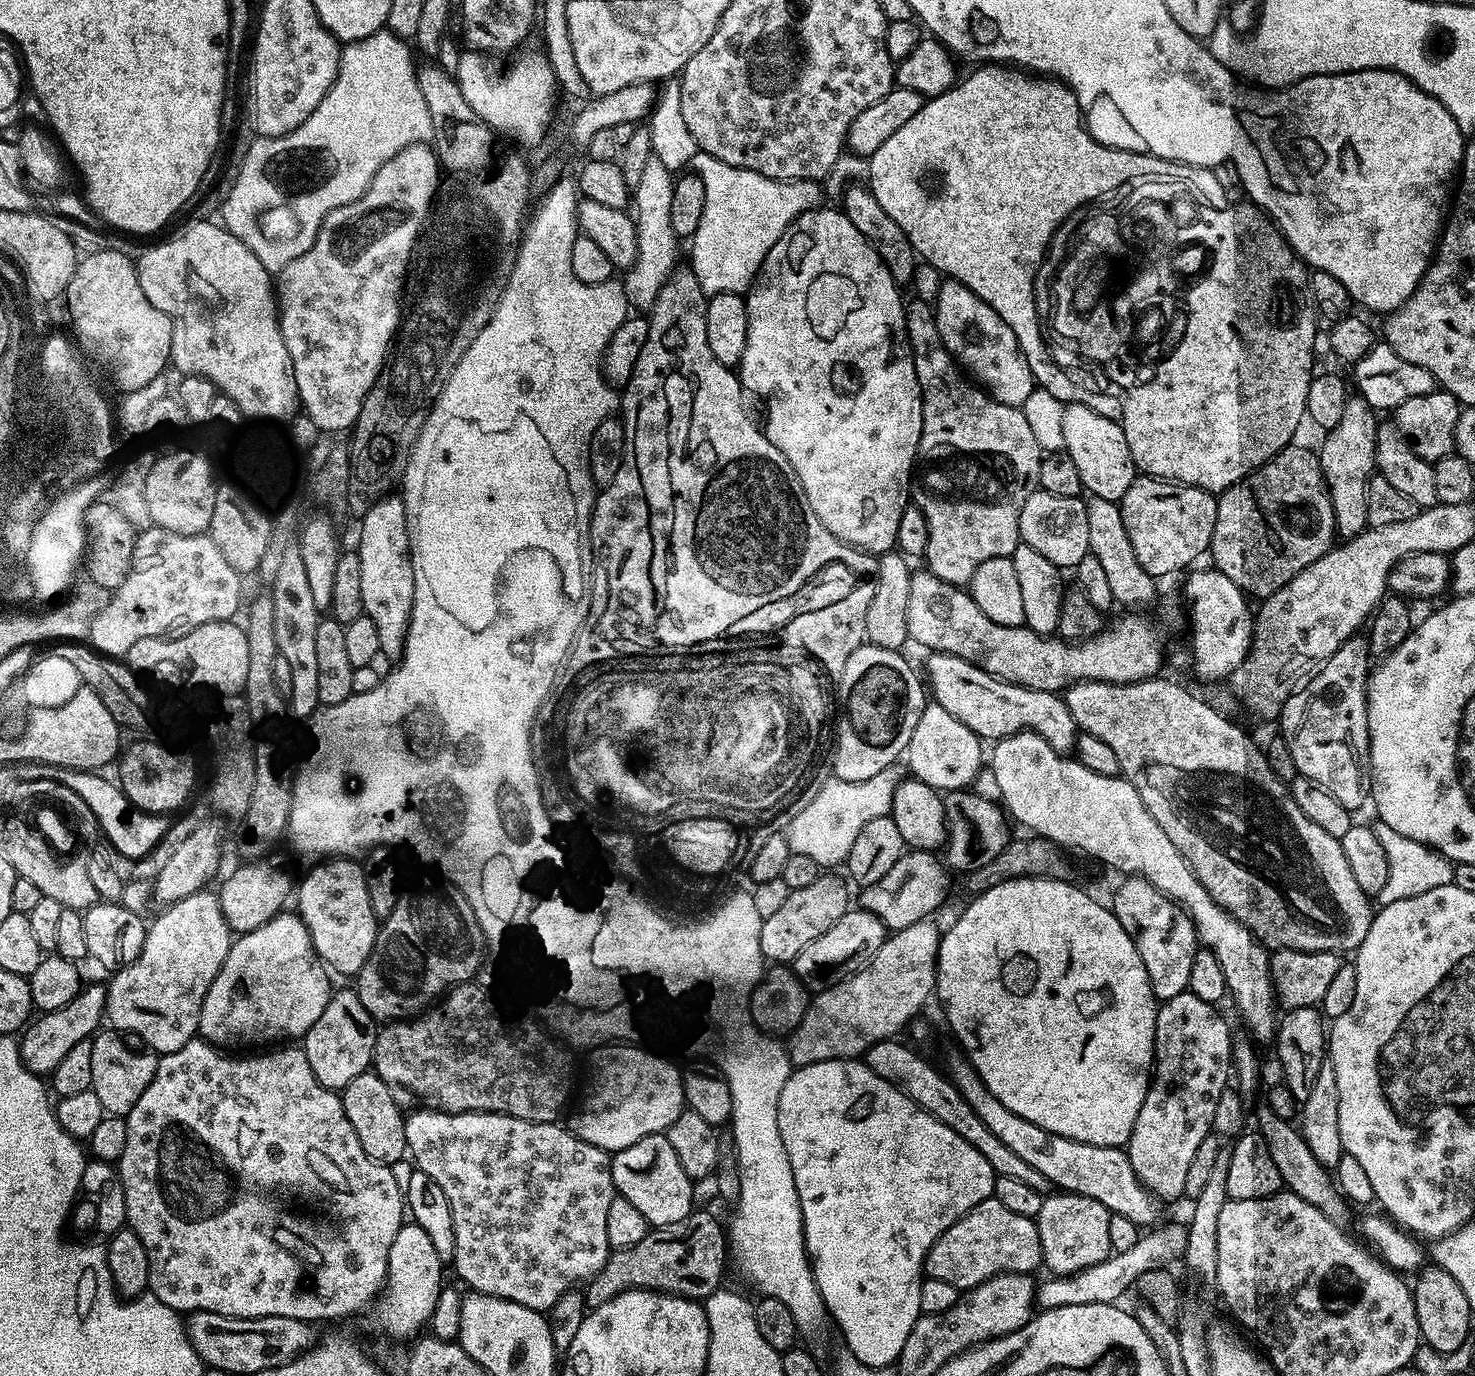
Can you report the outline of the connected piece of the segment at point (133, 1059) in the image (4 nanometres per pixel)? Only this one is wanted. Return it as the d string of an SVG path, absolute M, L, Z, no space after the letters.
M100 1030L95 1033L92 1040L93 1058L90 1062L92 1075L91 1092L98 1094L98 1102L102 1102L105 1113L121 1118L127 1117L129 1110L142 1098L146 1086L156 1073L157 1053L151 1050L135 1052L127 1044L125 1037L115 1030Z

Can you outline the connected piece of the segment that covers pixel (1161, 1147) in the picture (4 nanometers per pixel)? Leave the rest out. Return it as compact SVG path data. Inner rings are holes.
M1189 991L1163 1001L1157 1007L1152 1077L1126 1151L1130 1166L1134 1166L1134 1174L1138 1174L1145 1188L1160 1202L1184 1196L1190 1161L1194 1159L1202 1138L1211 1135L1215 1107L1218 1106L1222 1090L1230 1082L1234 1035L1232 1036L1225 1018L1218 1011L1220 1010L1215 1005L1202 1001L1202 998Z

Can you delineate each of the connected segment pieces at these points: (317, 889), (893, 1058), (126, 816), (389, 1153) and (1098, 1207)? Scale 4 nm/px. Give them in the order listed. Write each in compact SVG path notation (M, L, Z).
M324 858L313 864L316 865L301 878L300 884L298 880L298 887L294 892L295 911L300 917L301 924L306 926L306 930L310 934L316 957L319 958L321 964L335 975L337 972L340 976L355 977L370 958L376 945L378 931L374 906L370 906L370 890L366 890L363 863L352 858Z
M893 1038L874 1042L874 1046L870 1046L864 1051L862 1057L864 1065L870 1070L874 1070L874 1074L878 1074L878 1078L886 1078L886 1082L890 1082L890 1086L902 1090L902 1094L906 1094L906 1098L910 1098L918 1106L922 1106L922 1110L934 1114L934 1118L938 1118L943 1124L950 1126L950 1130L954 1130L954 1134L966 1138L966 1142L970 1142L970 1146L974 1146L974 1150L978 1150L978 1154L982 1154L982 1158L986 1158L986 1162L990 1162L990 1166L996 1171L997 1176L1018 1178L1018 1182L1026 1182L1026 1186L1034 1186L1034 1190L1038 1190L1042 1194L1047 1193L1050 1188L1048 1180L1042 1178L1042 1174L1038 1174L1038 1170L1034 1170L1034 1166L1029 1166L1024 1159L1018 1158L1018 1154L1014 1154L1014 1150L1009 1150L1003 1144L1002 1138L997 1138L994 1134L990 1134L990 1130L986 1130L982 1118L978 1118L978 1114L974 1114L974 1110L970 1110L970 1102L966 1102L963 1094L957 1090L955 1084L939 1067L936 1069L930 1061L923 1060L914 1049L907 1048L902 1041L903 1039Z
M74 770L74 784L70 785L70 782L62 782L62 778L60 778L60 784L62 786L70 786L70 790L74 790L74 794L78 794L78 798L82 798L82 802L90 802L90 806L94 806L94 811L92 811L92 813L100 824L101 833L110 832L110 834L102 834L102 836L110 845L111 851L116 854L121 852L122 855L128 856L127 859L129 861L136 860L140 856L144 856L148 853L166 834L166 830L170 823L169 817L164 814L153 814L151 812L140 811L140 809L135 808L134 805L128 801L128 797L120 791L119 787L114 786L113 781L111 784L110 781L103 780L100 776L103 775L96 770Z
M374 1070L358 1074L358 1078L351 1080L342 1089L346 1118L350 1118L350 1126L354 1126L354 1134L358 1134L358 1142L362 1142L362 1150L366 1150L371 1160L389 1166L396 1166L396 1163L408 1152L404 1129L406 1116L405 1113L400 1113L395 1095L397 1096L397 1093L392 1085L387 1084Z
M1073 1192L1045 1195L1042 1210L1038 1210L1034 1217L1038 1238L1042 1242L1043 1267L1048 1267L1053 1277L1068 1276L1107 1259L1113 1254L1110 1246L1111 1217L1108 1208L1102 1206L1102 1202L1094 1202L1094 1198Z

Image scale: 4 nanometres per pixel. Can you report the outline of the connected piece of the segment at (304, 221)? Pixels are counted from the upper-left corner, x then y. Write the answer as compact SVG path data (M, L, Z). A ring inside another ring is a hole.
M387 30L345 43L340 53L336 80L326 98L318 102L318 110L314 110L314 114L310 114L310 118L306 118L306 122L290 134L261 136L249 143L248 152L239 161L238 178L224 200L225 206L232 208L232 212L228 212L223 223L248 248L256 244L255 253L259 260L284 262L293 255L292 239L307 230L308 219L312 216L312 188L320 188L324 196L340 196L336 197L339 203L349 204L356 200L357 193L368 189L374 174L378 174L378 170L390 162L394 154L411 144L431 141L430 110L426 110L422 90L418 90L417 65L412 64L411 51L409 41ZM344 172L356 172L357 193L344 188L348 184L348 176Z

